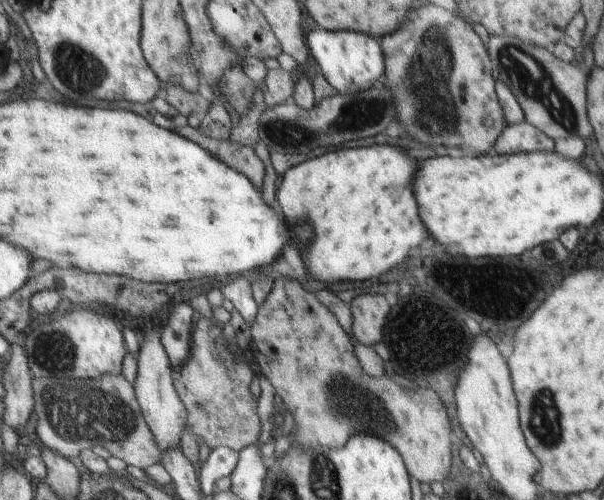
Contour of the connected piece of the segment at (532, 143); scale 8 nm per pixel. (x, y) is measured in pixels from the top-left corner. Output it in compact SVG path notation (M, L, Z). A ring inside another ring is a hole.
M522 120L520 123L508 125L503 130L496 142L494 153L512 155L515 153L534 153L535 151L548 152L552 151L553 147L553 139Z

